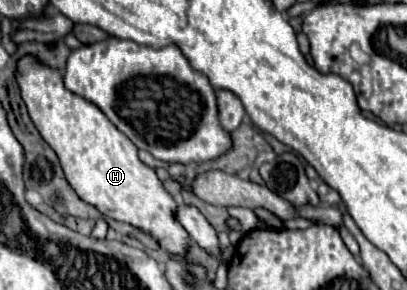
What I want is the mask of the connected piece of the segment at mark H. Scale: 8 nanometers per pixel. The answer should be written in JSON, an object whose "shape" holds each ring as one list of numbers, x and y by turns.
{"shape":[[26,56,18,62,18,84,20,84,22,100,28,108,28,114,32,118,34,126,38,128,44,142,56,152,56,156,60,160,60,166,66,174,66,180,70,182,70,186,74,188,78,198,82,198,86,204,100,210,106,218,114,218,118,222,126,222,134,228,140,228,144,232,148,232,168,256,186,258,188,252,190,252,190,246,188,246,188,234,176,218,178,202,174,200,172,194,166,194,166,188,158,180,156,172,140,162,138,148,130,142,130,138,126,138,126,134,122,134,102,114,102,110,98,106,94,106,92,102,88,102,88,100,72,94,70,90,66,90,64,82,62,82,62,74,58,70,42,66,36,58]]}

